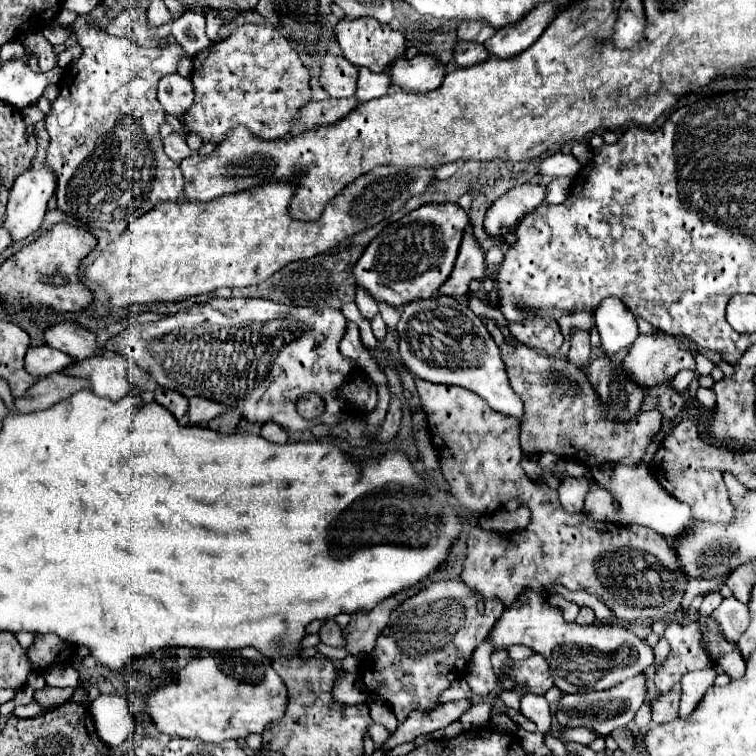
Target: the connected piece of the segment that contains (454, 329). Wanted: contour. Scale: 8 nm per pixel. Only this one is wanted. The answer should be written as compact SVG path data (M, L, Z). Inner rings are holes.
M431 297L407 303L397 325L399 333L399 355L401 363L431 383L459 385L471 389L483 397L491 409L521 419L523 401L513 393L503 361L499 357L499 347L491 333L485 329L483 321L465 305L453 297Z

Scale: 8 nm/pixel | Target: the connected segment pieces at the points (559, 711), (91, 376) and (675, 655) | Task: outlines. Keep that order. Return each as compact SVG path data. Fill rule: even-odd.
M645 675L631 677L607 691L591 691L591 693L575 693L563 695L555 707L555 719L559 727L587 727L599 735L609 735L613 729L627 727L627 723L635 717L637 709L643 705L645 695Z
M99 353L71 363L63 373L71 377L85 377L91 381L93 393L119 401L129 393L127 369L129 361L121 353Z
M671 621L665 627L665 637L671 645L671 653L665 659L663 667L655 673L655 687L659 695L669 693L685 673L713 665L701 647L701 629L697 621L689 621L687 625Z

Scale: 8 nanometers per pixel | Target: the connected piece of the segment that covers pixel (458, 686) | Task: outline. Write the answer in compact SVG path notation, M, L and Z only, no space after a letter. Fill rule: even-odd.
M455 679L453 683L451 683L451 687L449 689L445 689L439 697L437 697L437 703L447 703L447 701L457 701L457 699L477 699L473 693L471 693L471 689L469 689L469 685L467 685L467 681L465 679Z

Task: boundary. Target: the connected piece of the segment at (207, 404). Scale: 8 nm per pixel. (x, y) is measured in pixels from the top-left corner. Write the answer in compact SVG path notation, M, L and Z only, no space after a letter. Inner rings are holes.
M193 397L189 403L189 423L191 425L205 425L207 421L215 419L217 415L225 413L223 403L205 399L205 397Z

